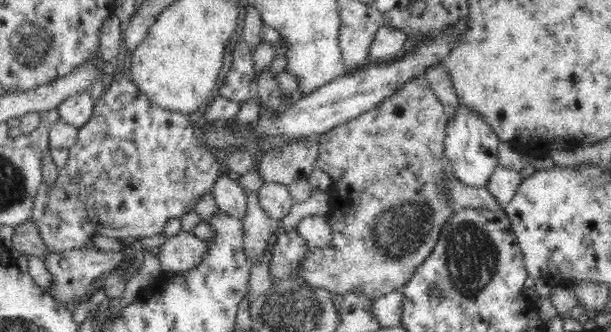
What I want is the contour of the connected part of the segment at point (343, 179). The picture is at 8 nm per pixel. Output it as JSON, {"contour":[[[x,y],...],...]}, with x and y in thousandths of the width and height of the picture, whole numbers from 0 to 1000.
{"contour":[[[689,220],[668,244],[653,277],[646,277],[637,295],[630,295],[617,319],[612,319],[601,337],[591,340],[584,355],[547,380],[542,392],[520,410],[517,506],[529,512],[543,542],[535,572],[538,587],[538,633],[532,645],[543,687],[543,729],[538,741],[532,741],[532,747],[507,747],[506,759],[499,765],[499,777],[493,783],[489,831],[512,861],[512,867],[530,867],[542,886],[589,880],[604,904],[610,907],[624,898],[624,892],[630,892],[637,880],[646,880],[650,867],[660,867],[661,855],[669,849],[669,840],[676,831],[682,807],[702,777],[702,768],[709,759],[712,738],[718,726],[725,675],[732,675],[732,663],[741,651],[745,633],[741,633],[741,617],[738,617],[738,605],[732,593],[732,575],[728,575],[732,554],[741,542],[743,530],[741,509],[736,503],[735,482],[730,479],[727,461],[727,425],[735,358],[728,343],[727,319],[707,277],[696,220]]]}

